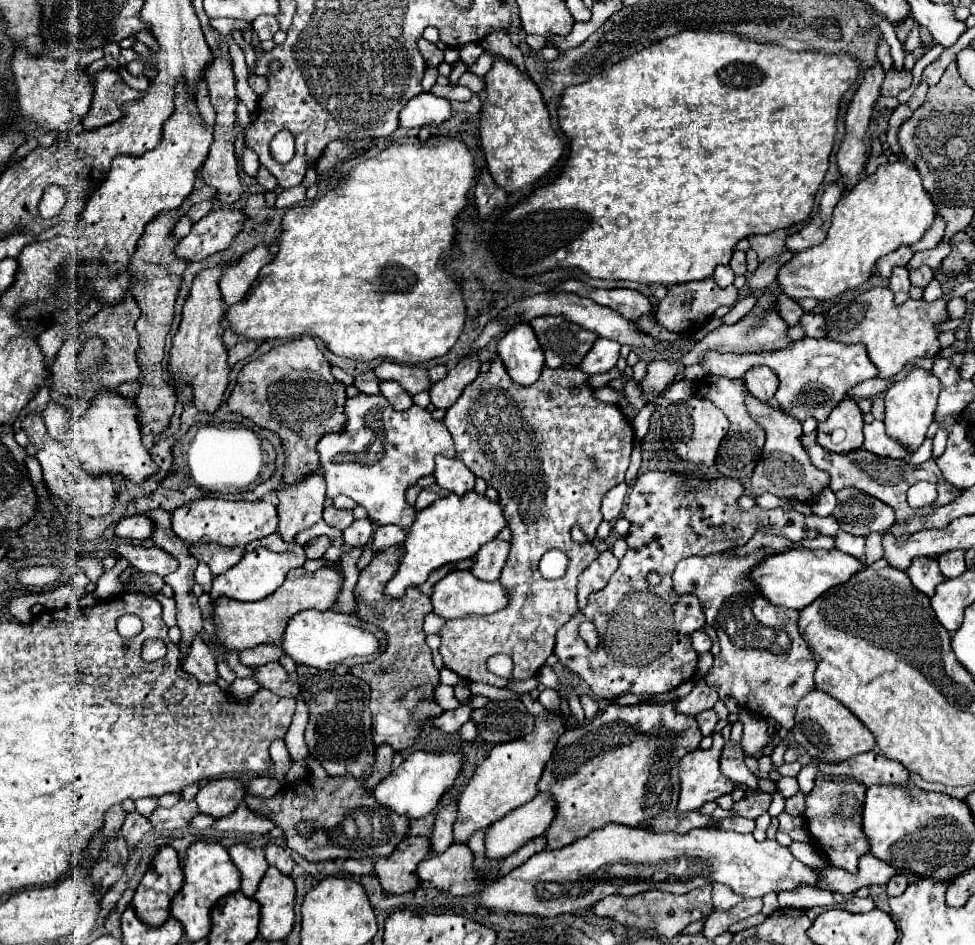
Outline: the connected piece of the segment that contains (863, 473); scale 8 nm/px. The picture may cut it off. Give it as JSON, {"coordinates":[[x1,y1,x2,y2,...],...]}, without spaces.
{"coordinates":[[809,433,809,435,801,435,801,443,803,447,807,449,809,457,811,457,811,463,815,463,815,467,819,467,821,471,827,471,831,475,831,483,829,487,833,491,839,491,843,487,857,487,861,491,865,491,867,495,871,497,877,497,879,501,887,503,889,507,893,507,895,515,897,515,897,523,903,523,909,515,913,515,913,509,909,507,907,503,907,497,905,497,905,491,915,485,917,481,931,481,937,485,937,499,935,499,935,505,937,503,945,503,945,501,953,501,955,497,959,497,959,489,953,487,951,483,947,481,941,481,939,475,935,471,929,471,925,467,911,467,905,459,889,459,889,457,879,457,879,455,873,455,869,453,867,449,857,449,849,455,835,455,835,453,829,453,827,449,823,449,821,445,817,445,815,441,815,433]]}

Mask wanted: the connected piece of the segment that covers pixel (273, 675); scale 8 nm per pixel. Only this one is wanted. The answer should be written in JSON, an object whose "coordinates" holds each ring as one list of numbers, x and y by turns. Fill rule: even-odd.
{"coordinates":[[267,663,255,667,255,681,259,681,265,689,271,689,279,697,297,697,299,687,289,679,287,671,279,663]]}

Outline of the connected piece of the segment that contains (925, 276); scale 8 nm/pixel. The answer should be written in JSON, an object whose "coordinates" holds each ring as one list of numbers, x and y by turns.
{"coordinates":[[917,267,917,269,909,269,909,277,911,277,911,285,925,287,935,277,935,273,931,267]]}

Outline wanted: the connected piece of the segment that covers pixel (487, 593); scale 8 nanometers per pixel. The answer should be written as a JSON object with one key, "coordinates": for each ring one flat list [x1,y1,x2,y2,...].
{"coordinates":[[451,571,433,587,433,611,443,619,455,619,465,615,491,615,503,609,507,599,507,589,499,581,481,581,471,571]]}

